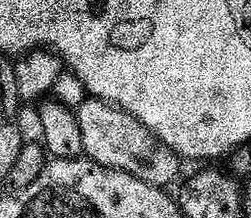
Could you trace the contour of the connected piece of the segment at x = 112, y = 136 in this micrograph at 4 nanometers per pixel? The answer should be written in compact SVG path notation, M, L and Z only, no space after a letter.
M86 100L82 107L77 107L76 113L82 137L82 153L95 166L102 166L105 170L125 170L134 178L151 184L179 181L178 155L158 142L131 114L115 110L113 106L97 100Z

